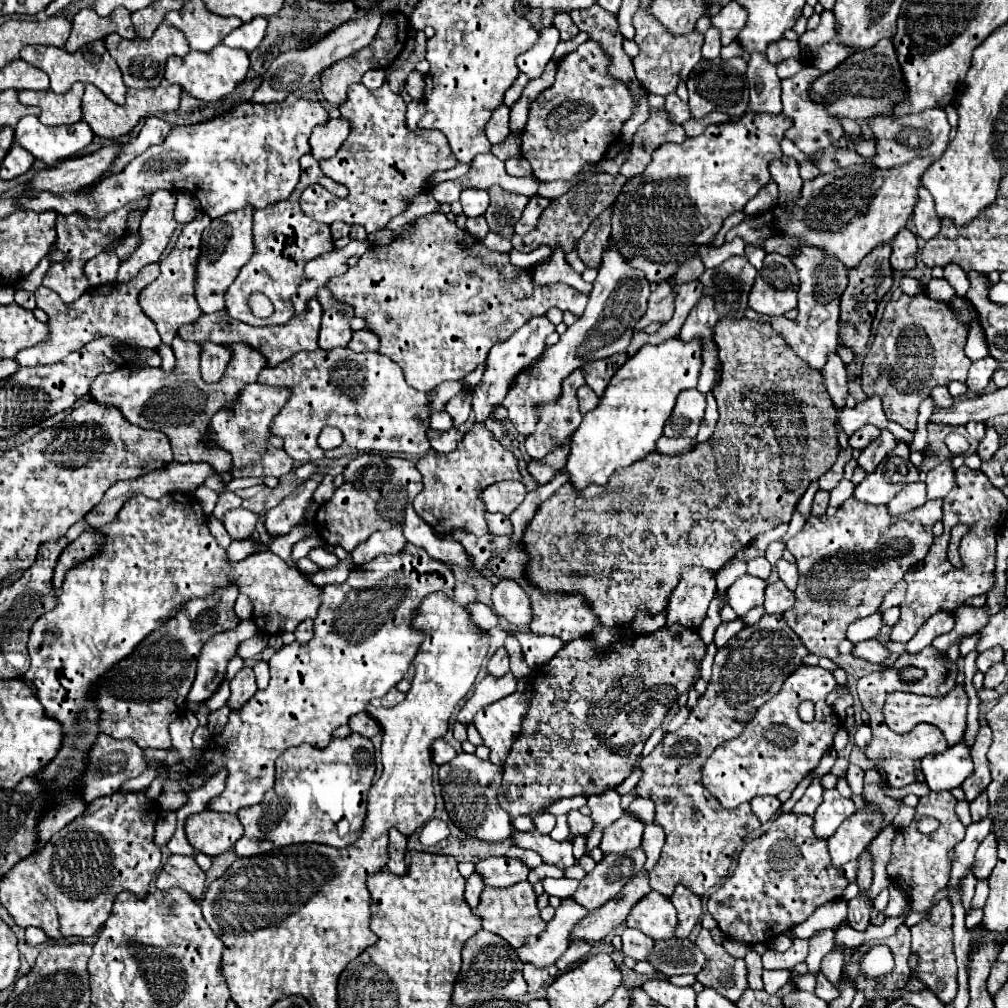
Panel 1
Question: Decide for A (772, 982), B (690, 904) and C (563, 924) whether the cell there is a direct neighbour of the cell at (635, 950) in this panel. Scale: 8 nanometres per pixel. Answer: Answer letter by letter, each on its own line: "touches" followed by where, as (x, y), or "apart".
A: apart
B: apart
C: apart

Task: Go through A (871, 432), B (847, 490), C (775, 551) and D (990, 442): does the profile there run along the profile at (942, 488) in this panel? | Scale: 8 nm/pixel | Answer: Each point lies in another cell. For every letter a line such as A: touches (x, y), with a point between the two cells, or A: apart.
A: apart
B: apart
C: apart
D: apart

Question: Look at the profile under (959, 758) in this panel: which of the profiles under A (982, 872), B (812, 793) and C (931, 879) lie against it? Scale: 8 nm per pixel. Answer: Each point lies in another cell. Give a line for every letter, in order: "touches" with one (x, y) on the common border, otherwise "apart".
A: apart
B: apart
C: touches (942, 790)

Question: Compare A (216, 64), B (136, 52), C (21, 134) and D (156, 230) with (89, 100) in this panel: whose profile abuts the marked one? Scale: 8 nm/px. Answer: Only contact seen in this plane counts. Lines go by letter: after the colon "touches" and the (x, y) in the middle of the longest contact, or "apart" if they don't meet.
A: touches (174, 84)
B: touches (145, 89)
C: touches (89, 126)
D: apart

